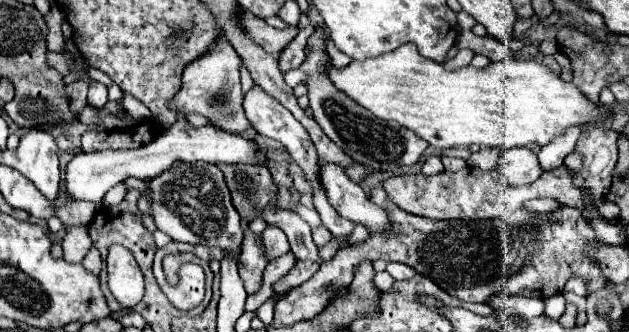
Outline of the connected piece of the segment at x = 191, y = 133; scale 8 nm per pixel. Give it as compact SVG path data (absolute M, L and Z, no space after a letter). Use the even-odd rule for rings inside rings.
M177 115L177 123L165 129L151 143L141 145L131 151L97 151L97 153L77 153L67 165L67 189L75 199L101 203L105 193L115 187L125 177L153 179L167 171L175 161L205 161L205 163L257 163L255 155L263 153L253 141L239 135L219 131L219 127L193 127L183 115Z

